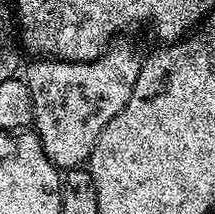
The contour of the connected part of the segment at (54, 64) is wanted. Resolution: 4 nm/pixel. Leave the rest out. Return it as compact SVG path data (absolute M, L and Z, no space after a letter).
M116 44L107 47L97 60L86 62L38 58L24 73L34 103L33 131L38 133L44 154L48 154L60 170L85 165L104 126L108 126L108 122L128 106L128 98L132 98L143 57L126 44Z

